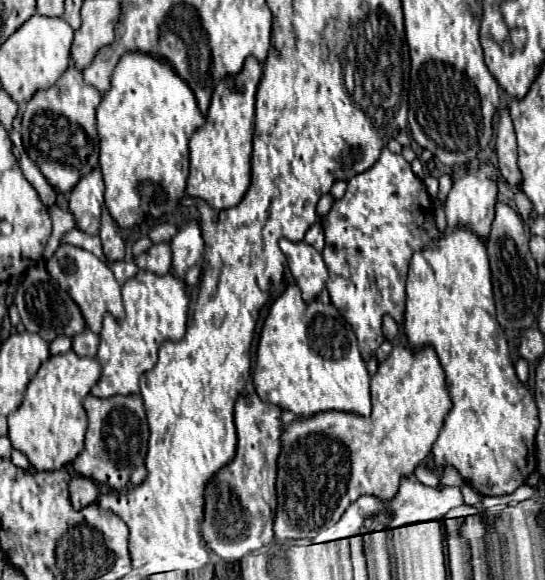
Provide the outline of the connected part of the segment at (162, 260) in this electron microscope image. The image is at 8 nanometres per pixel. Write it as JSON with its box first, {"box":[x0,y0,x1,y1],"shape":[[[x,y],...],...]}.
{"box":[135,242,171,276],"shape":[[[167,242],[153,244],[147,252],[143,252],[141,256],[135,258],[135,264],[141,270],[149,270],[157,276],[163,276],[171,270],[171,246]]]}

